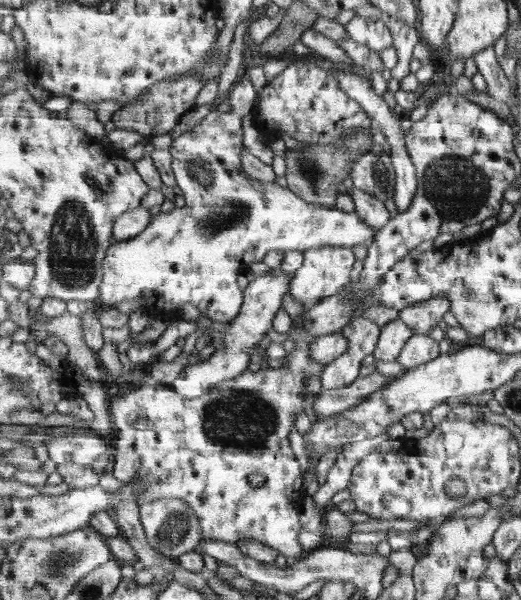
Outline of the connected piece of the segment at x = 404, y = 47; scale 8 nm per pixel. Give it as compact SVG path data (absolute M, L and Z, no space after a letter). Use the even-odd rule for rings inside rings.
M385 16L385 23L390 27L395 38L395 48L399 55L396 68L391 69L391 76L399 81L410 74L410 60L412 60L416 46L420 44L421 33L402 19Z

